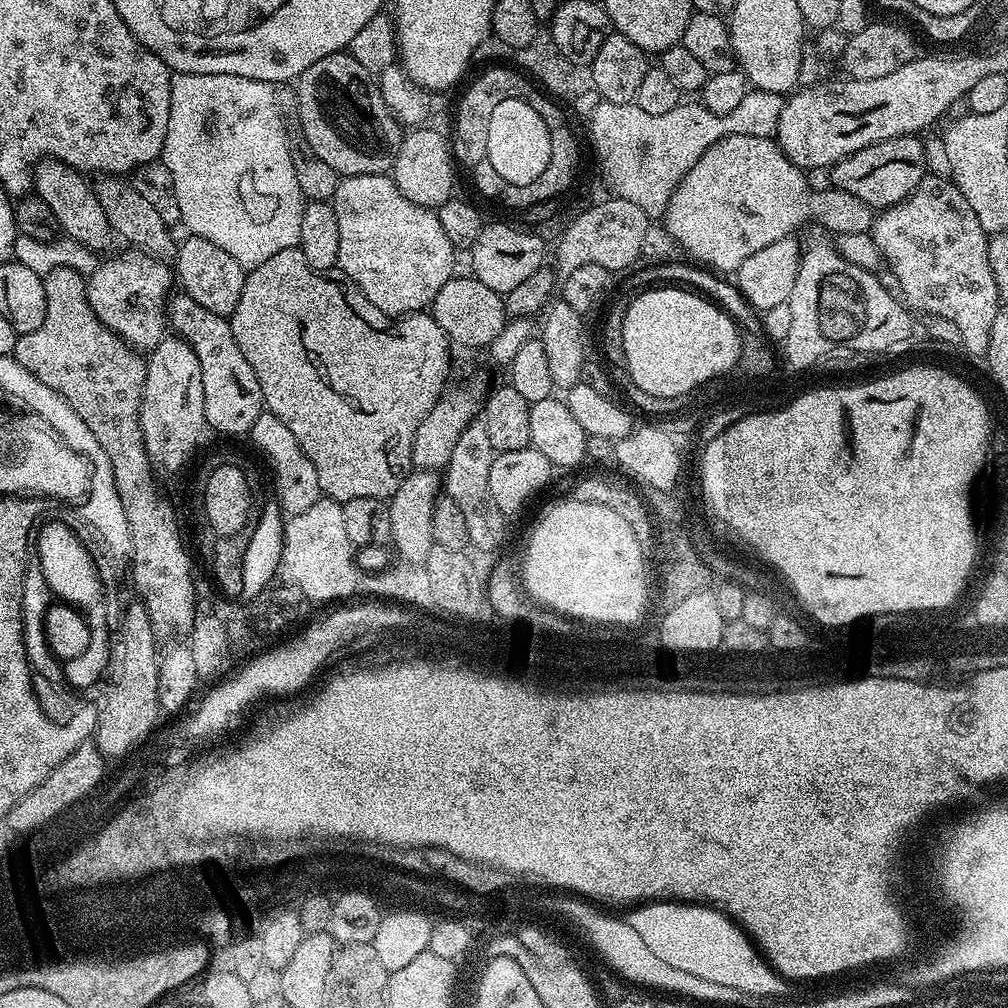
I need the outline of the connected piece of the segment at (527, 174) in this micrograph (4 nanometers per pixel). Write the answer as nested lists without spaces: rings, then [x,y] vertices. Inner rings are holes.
[[[525,100],[498,102],[498,106],[494,106],[494,114],[490,114],[484,150],[486,159],[508,182],[532,182],[550,161],[550,134],[546,130],[546,122],[538,118],[538,110],[530,107]]]

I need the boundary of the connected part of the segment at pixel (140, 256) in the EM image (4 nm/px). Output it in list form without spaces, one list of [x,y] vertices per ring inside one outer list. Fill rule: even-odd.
[[[124,250],[113,260],[101,259],[87,277],[90,310],[101,322],[141,354],[152,351],[166,335],[166,309],[170,299],[168,287],[174,284],[174,272],[163,259],[144,252]]]

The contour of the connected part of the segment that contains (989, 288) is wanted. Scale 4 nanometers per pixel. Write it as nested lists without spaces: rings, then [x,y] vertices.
[[[925,174],[920,185],[906,199],[883,209],[873,219],[870,235],[878,246],[883,263],[889,264],[896,275],[903,303],[913,313],[925,312],[928,318],[952,322],[960,335],[959,343],[964,344],[965,350],[972,356],[983,357],[990,346],[995,314],[1002,301],[998,286],[994,286],[994,273],[990,271],[989,233],[984,232],[962,190],[949,177]]]

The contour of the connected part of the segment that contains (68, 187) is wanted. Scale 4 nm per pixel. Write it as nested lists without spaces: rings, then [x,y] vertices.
[[[51,158],[39,160],[34,169],[34,192],[42,198],[42,202],[46,202],[46,206],[50,206],[54,218],[58,218],[61,233],[67,239],[94,253],[104,254],[114,241],[114,233],[110,222],[106,222],[106,214],[102,210],[102,202],[98,202],[95,187],[84,180],[87,179],[69,164]]]

